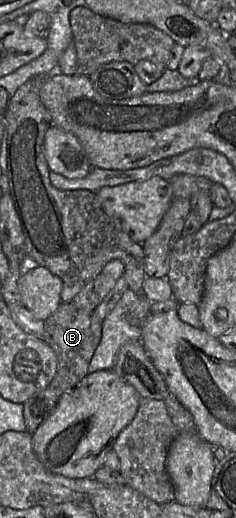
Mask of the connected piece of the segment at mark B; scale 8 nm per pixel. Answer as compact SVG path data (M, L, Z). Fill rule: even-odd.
M62 302L57 310L45 320L45 337L43 340L55 351L58 367L51 383L23 403L27 432L33 434L53 413L60 397L88 374L91 359L101 340L102 325L103 321L99 320L94 313L81 311L71 303Z

